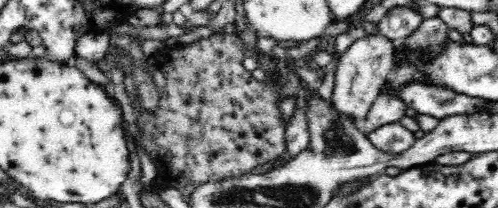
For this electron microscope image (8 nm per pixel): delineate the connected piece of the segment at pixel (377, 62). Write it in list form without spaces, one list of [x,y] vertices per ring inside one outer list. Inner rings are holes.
[[[380,30],[366,33],[348,46],[339,54],[335,54],[337,68],[335,71],[335,85],[331,95],[331,101],[342,115],[350,115],[358,122],[365,119],[369,113],[371,104],[381,94],[381,84],[386,82],[386,74],[394,64],[393,54],[396,47],[390,38],[380,33]]]

